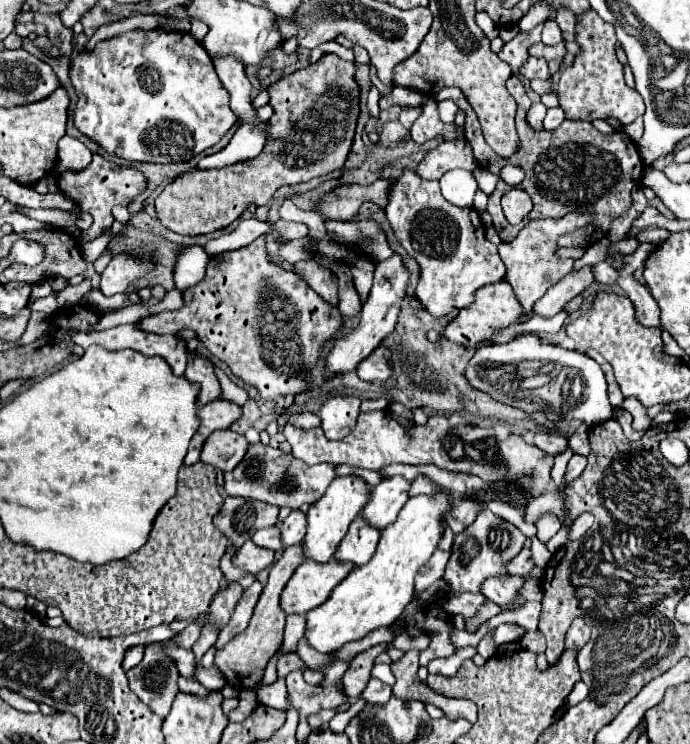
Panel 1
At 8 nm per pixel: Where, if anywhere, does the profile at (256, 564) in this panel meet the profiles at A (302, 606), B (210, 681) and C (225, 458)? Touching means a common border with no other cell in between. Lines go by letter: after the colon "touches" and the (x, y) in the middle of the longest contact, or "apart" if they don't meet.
A: apart
B: apart
C: apart

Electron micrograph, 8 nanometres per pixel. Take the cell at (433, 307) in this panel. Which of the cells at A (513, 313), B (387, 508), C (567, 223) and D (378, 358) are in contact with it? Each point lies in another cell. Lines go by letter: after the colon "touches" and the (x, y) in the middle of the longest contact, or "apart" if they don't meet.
A: touches (477, 289)
B: apart
C: touches (502, 262)
D: apart

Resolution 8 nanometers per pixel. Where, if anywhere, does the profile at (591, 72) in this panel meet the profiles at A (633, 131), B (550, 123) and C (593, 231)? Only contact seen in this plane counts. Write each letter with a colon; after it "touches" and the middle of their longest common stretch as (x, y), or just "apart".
A: touches (633, 120)
B: touches (564, 111)
C: touches (579, 119)

